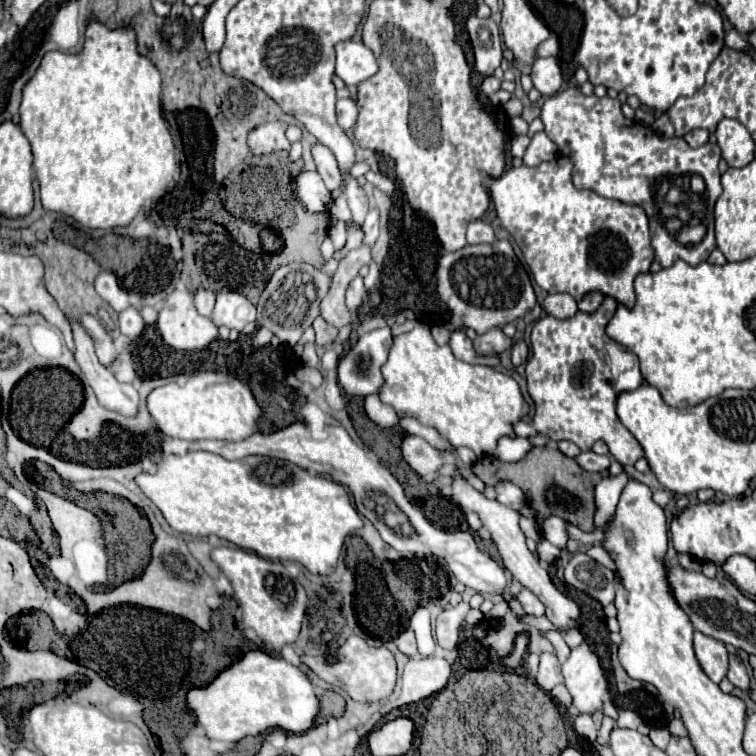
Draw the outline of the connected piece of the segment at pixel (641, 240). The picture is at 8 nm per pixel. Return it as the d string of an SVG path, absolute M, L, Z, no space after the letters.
M564 155L540 163L536 167L520 165L512 167L500 177L486 177L484 187L488 189L502 227L514 237L522 249L524 261L528 263L536 283L548 293L568 293L580 301L588 291L600 291L614 297L616 301L632 307L634 303L634 277L646 273L654 249L650 245L650 229L646 213L636 205L626 205L616 199L606 199L588 189L576 189L572 183L572 161Z

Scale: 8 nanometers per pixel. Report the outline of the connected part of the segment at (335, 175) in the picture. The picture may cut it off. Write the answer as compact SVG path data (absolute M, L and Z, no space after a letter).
M316 143L312 147L312 157L314 157L314 163L316 163L316 171L322 175L326 187L330 191L338 189L340 171L338 171L338 163L336 163L336 157L332 155L332 151L328 151L328 147L324 147L322 143Z

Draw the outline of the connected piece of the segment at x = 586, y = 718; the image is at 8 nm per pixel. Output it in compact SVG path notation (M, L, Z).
M578 715L574 719L574 729L576 729L576 733L580 737L584 737L588 741L594 741L596 739L596 725L594 725L594 721L592 721L590 715Z

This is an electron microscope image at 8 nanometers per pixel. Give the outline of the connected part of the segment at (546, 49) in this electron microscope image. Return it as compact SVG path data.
M550 35L544 43L540 43L540 47L538 47L538 57L554 57L554 55L558 55L558 49L560 49L560 45L558 45L558 37L556 35Z

